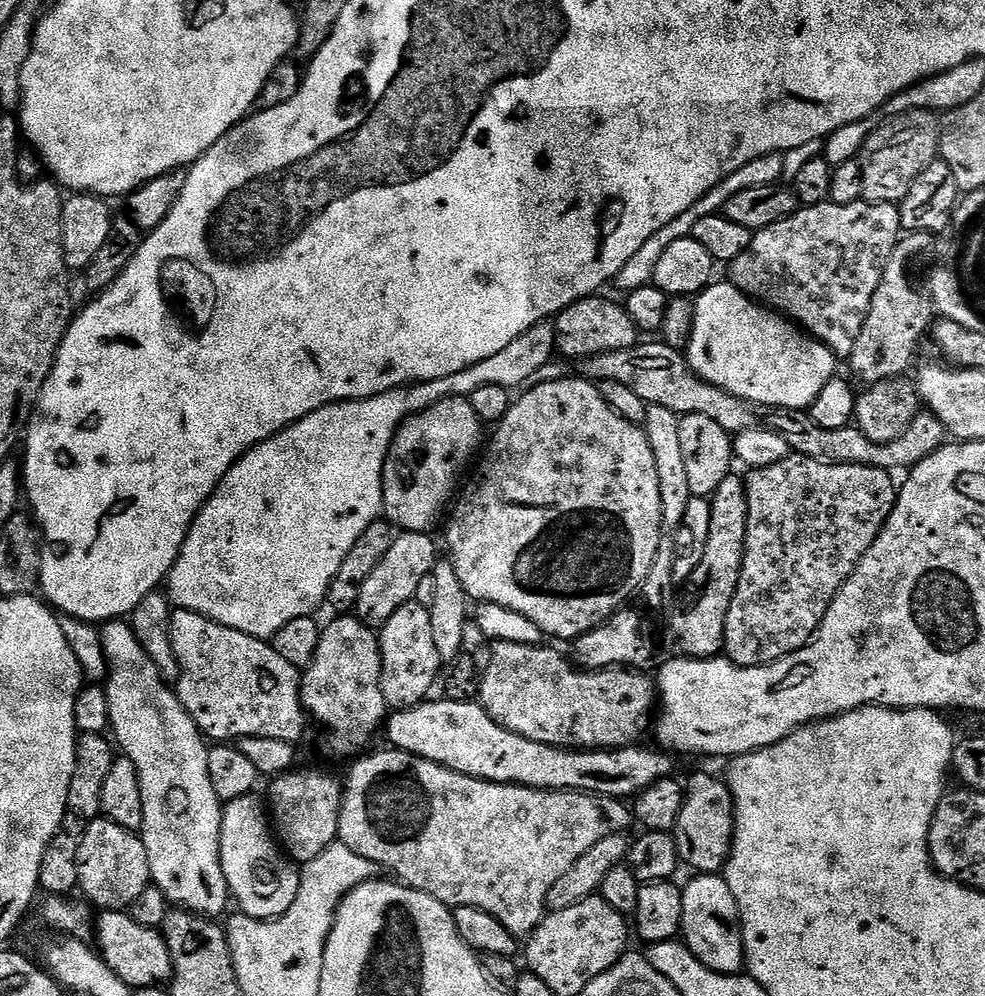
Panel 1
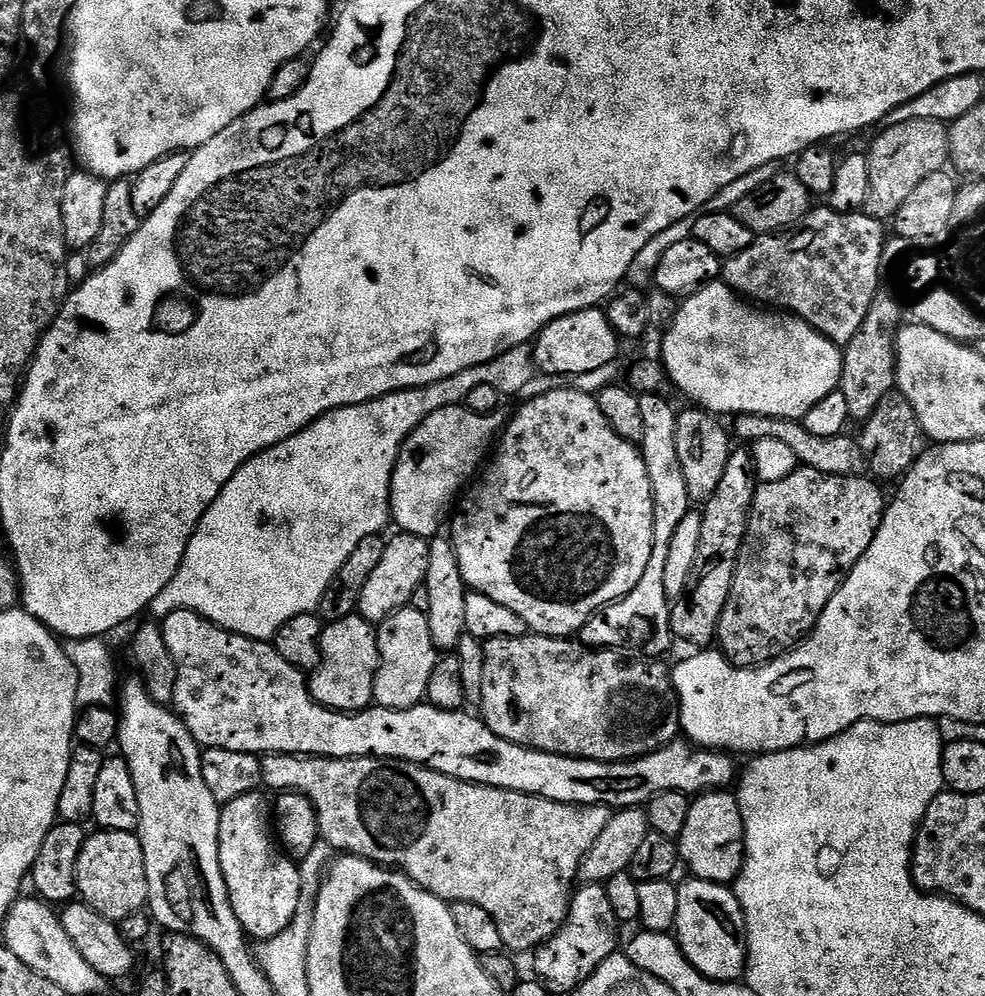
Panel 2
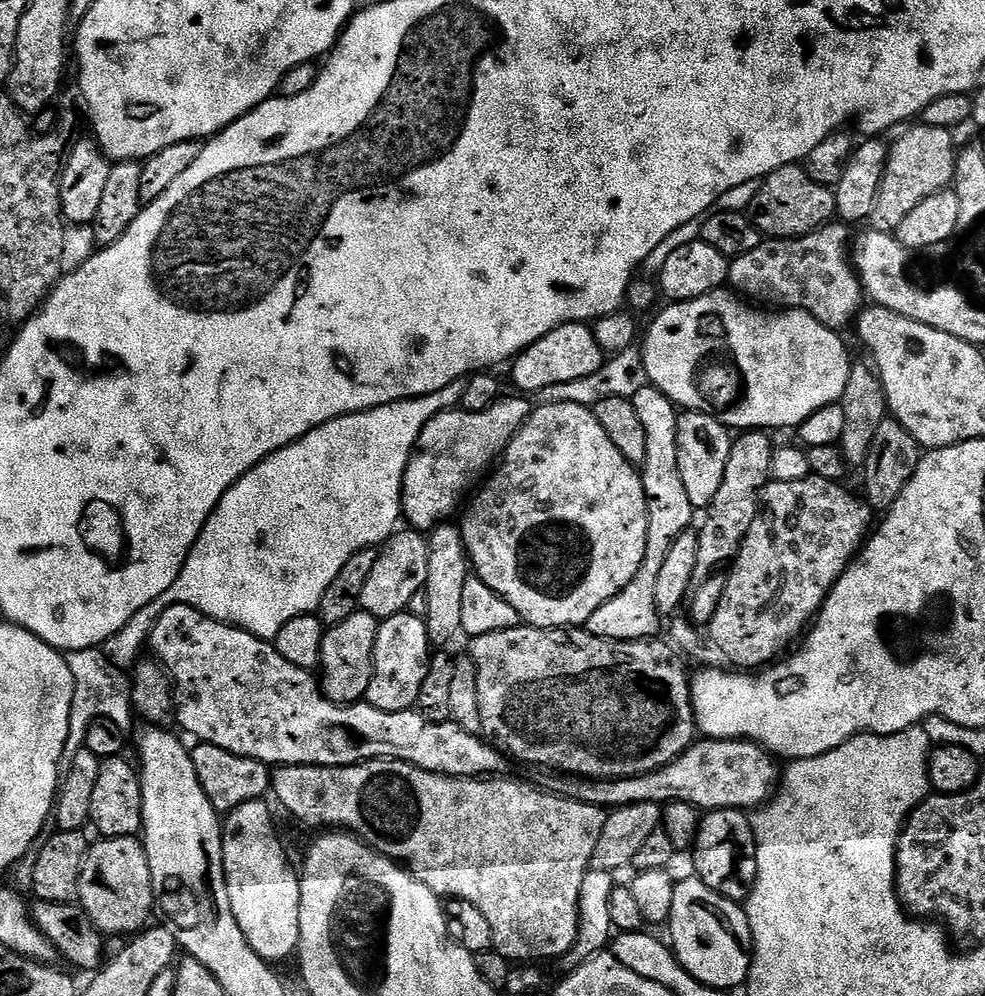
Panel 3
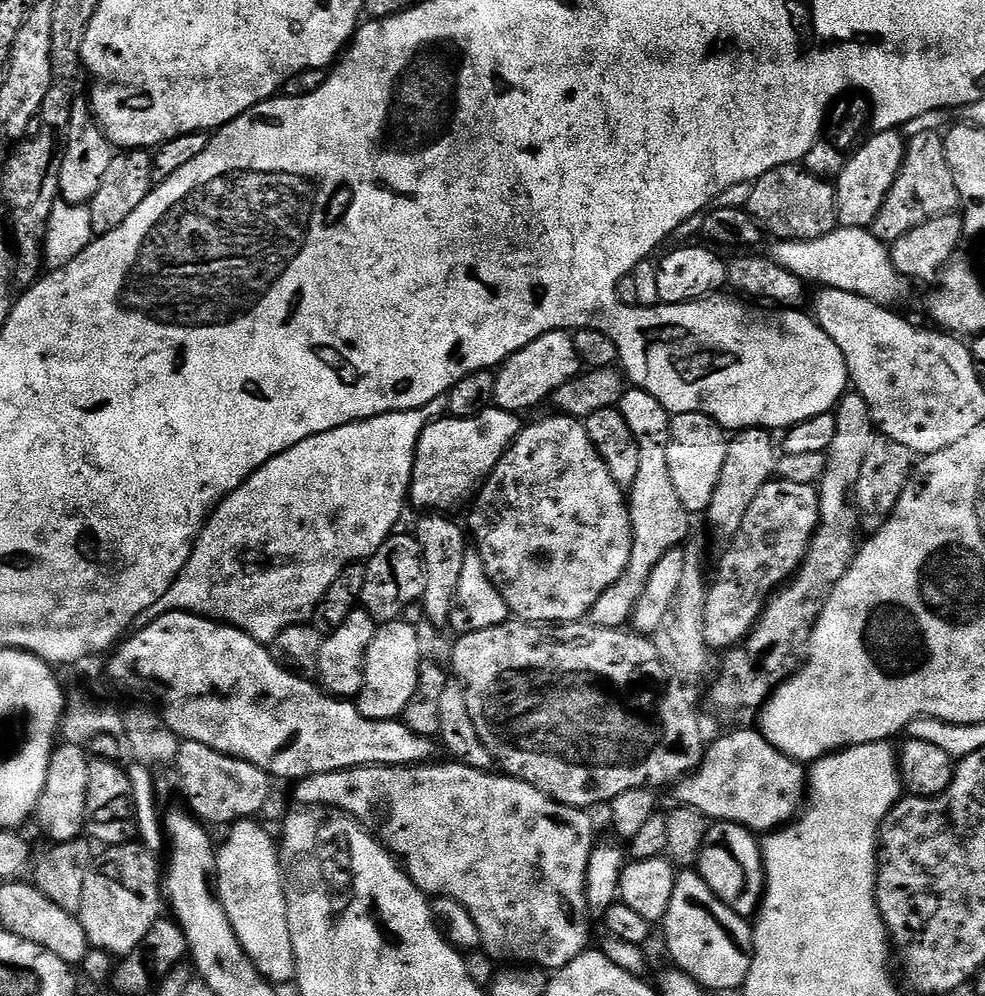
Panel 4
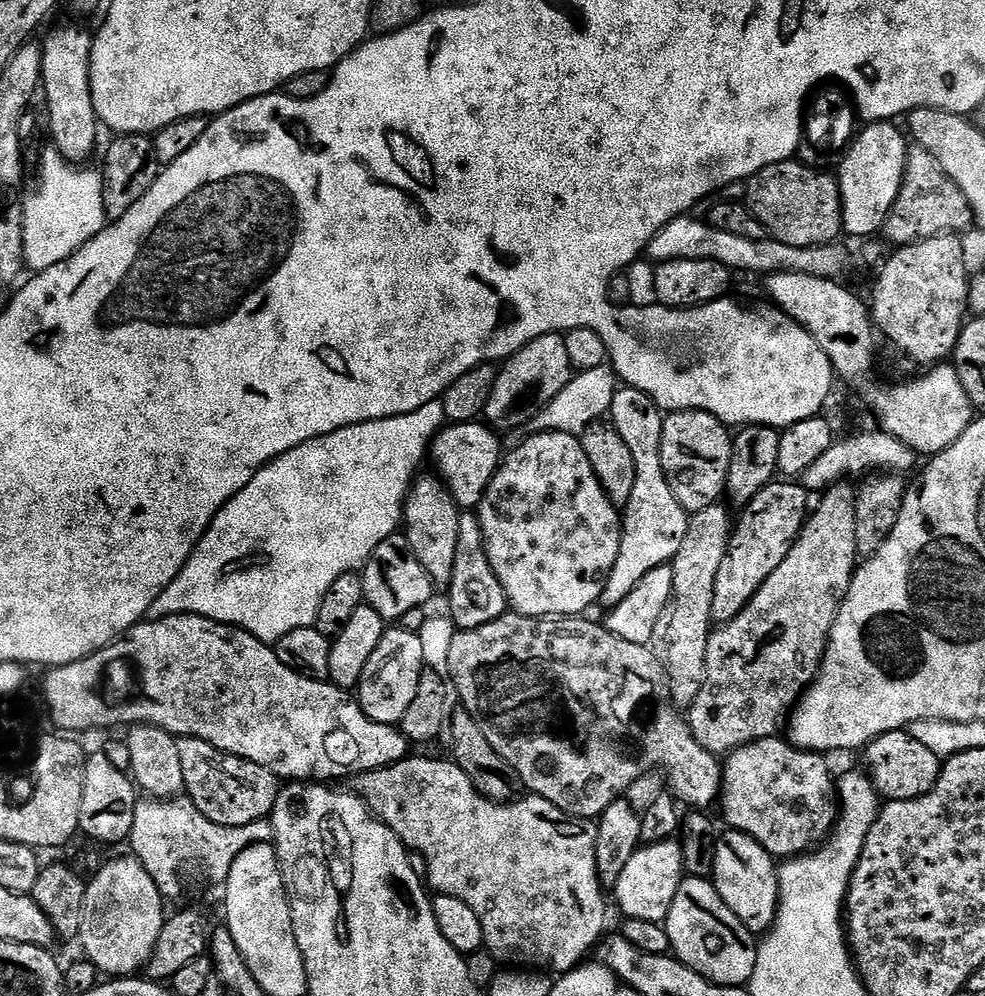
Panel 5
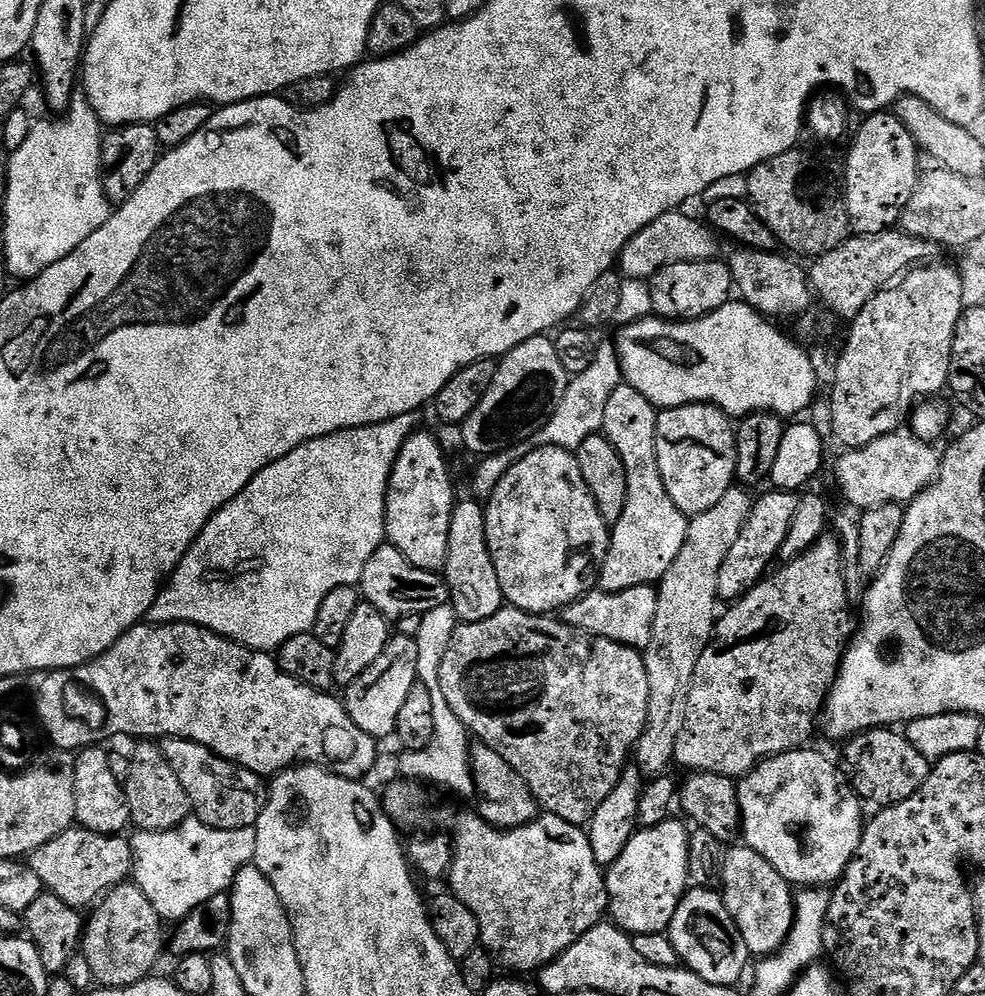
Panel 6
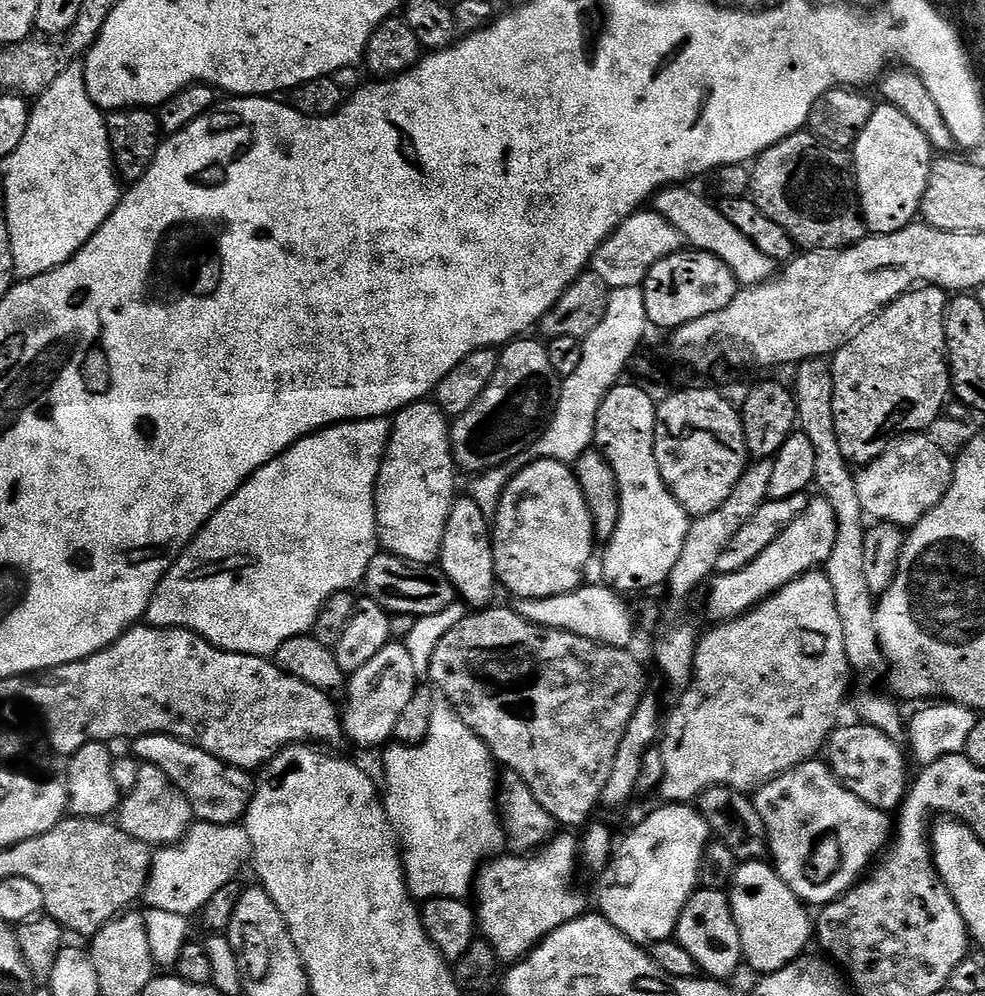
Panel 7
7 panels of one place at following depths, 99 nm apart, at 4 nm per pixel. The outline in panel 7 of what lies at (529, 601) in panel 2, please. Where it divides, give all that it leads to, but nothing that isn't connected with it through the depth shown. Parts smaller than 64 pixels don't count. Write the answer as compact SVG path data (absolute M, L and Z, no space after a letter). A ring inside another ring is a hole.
M534 460L510 481L501 496L495 519L490 524L494 570L499 587L516 600L541 600L572 592L585 583L583 568L592 560L592 547L598 544L594 522L582 498L575 471L567 463Z

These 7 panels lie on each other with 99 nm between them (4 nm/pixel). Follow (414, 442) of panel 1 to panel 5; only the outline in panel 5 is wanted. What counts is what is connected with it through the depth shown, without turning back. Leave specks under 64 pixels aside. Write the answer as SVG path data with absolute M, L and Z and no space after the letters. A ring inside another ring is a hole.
M449 423L441 427L430 444L430 460L436 463L435 471L461 510L479 509L484 492L490 486L496 469L502 463L502 440L487 423Z

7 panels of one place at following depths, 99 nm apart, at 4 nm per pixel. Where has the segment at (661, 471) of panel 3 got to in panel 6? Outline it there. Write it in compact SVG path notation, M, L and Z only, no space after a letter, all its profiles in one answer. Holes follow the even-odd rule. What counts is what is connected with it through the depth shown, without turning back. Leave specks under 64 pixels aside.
M623 382L610 395L610 400L606 405L602 435L612 443L614 450L618 450L618 458L622 458L626 466L628 497L626 498L626 510L622 510L622 518L618 518L618 522L610 528L608 553L604 564L600 567L598 577L598 588L602 592L621 592L643 584L655 585L664 577L666 570L670 570L670 562L678 558L678 550L682 550L682 542L686 542L689 517L684 516L682 510L674 506L674 502L670 502L670 494L666 494L666 486L658 470L657 411L658 409L649 400L642 398L642 394L638 394L638 390L634 390L629 384Z

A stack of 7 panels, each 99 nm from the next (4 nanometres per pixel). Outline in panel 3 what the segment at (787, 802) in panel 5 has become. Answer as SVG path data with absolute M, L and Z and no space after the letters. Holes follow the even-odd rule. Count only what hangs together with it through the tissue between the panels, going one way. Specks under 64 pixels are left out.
M697 739L674 762L641 776L621 780L585 780L583 778L556 778L551 791L580 800L583 804L597 804L605 810L625 808L631 804L673 804L686 802L701 810L739 808L755 810L768 803L778 787L782 772L767 748L750 740Z

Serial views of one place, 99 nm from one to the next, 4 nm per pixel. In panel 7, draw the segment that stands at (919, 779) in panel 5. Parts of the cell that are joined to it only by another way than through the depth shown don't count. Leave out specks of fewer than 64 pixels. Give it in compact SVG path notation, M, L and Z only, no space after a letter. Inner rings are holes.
M863 722L855 723L849 728L837 727L828 737L826 763L844 788L850 790L850 794L862 798L862 802L874 806L880 812L895 813L904 803L910 787L909 761L906 759L905 749L903 747L900 749L896 745L899 743L885 732Z

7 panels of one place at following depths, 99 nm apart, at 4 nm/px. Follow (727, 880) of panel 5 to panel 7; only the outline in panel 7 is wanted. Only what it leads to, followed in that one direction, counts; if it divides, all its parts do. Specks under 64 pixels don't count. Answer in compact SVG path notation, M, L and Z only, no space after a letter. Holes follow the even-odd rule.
M764 860L741 863L732 875L730 903L738 926L740 955L759 974L777 972L805 955L808 943L814 940L814 920L803 900L799 900L782 882L775 867Z

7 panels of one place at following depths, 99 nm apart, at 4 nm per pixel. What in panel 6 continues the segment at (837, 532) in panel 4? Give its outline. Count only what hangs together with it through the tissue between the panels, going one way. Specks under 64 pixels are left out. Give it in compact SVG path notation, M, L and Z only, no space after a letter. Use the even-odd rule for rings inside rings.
M825 534L810 546L798 558L781 563L771 574L754 587L747 589L744 596L728 613L721 615L716 621L716 629L712 631L712 641L704 647L702 658L698 662L698 670L694 674L694 682L690 690L690 698L686 702L686 716L682 722L682 730L674 746L675 763L688 768L689 773L713 772L719 776L739 778L746 775L751 768L755 768L767 756L777 756L795 748L807 745L812 731L817 731L818 721L821 719L824 702L828 698L828 691L834 686L836 675L840 672L840 661L844 659L844 650L850 643L854 632L854 624L848 621L848 584L844 580L844 559L840 553L840 541L835 535Z

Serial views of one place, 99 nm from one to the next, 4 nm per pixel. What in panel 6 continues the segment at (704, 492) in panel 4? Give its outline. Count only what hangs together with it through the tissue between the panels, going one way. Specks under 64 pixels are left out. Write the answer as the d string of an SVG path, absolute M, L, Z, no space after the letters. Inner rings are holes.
M687 404L657 411L656 453L666 494L686 517L706 514L726 490L734 487L736 428L730 417L713 404Z

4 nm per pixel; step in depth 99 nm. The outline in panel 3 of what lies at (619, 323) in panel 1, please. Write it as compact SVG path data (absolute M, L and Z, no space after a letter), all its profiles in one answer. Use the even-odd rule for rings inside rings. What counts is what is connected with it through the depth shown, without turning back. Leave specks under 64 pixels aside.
M587 323L563 324L550 330L550 334L538 338L538 342L531 344L525 352L511 361L510 367L512 367L512 380L516 383L515 391L520 394L535 394L546 386L587 378L598 371L605 361L604 352L598 346Z

